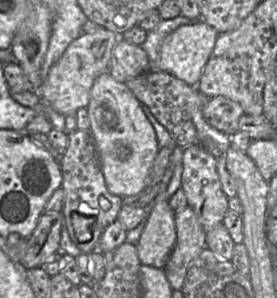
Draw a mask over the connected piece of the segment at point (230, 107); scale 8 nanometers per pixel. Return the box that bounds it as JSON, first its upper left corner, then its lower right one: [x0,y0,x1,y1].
[202,96,244,136]

